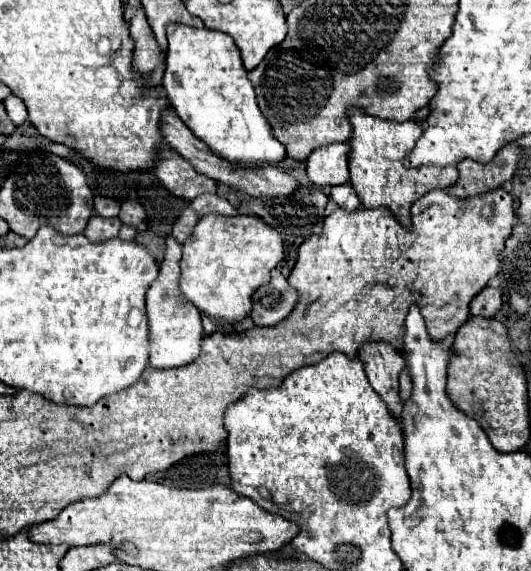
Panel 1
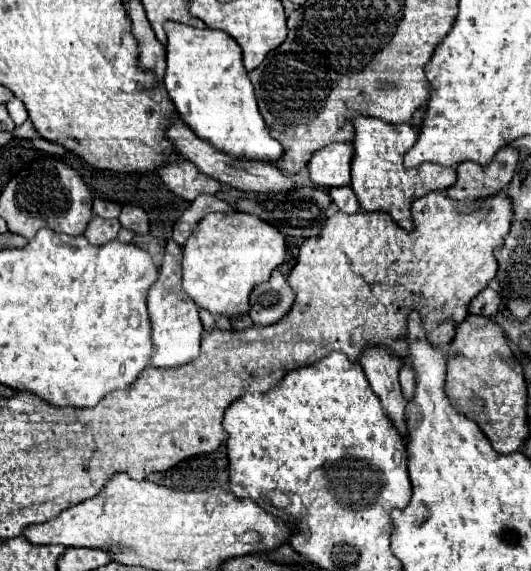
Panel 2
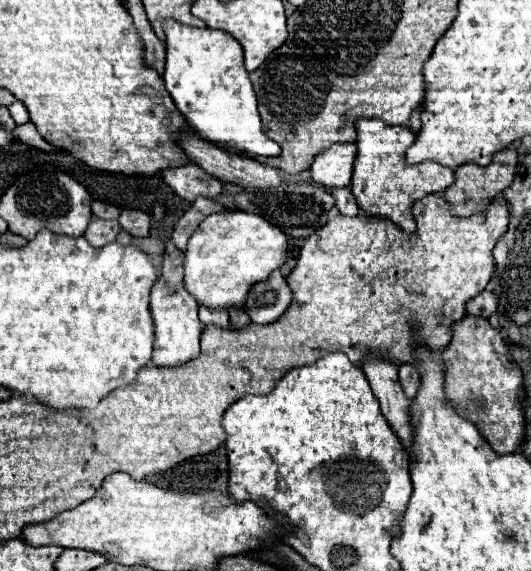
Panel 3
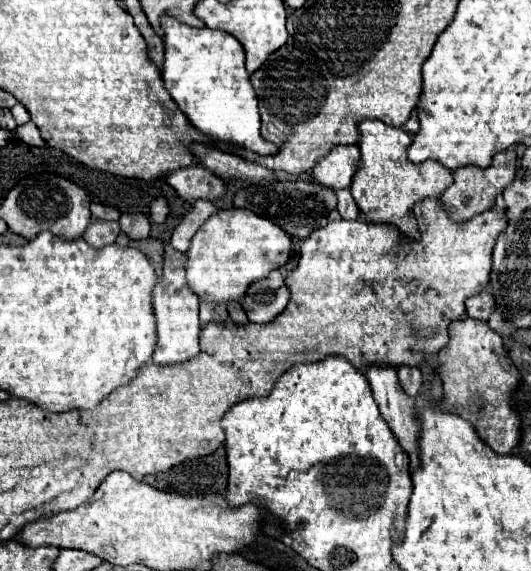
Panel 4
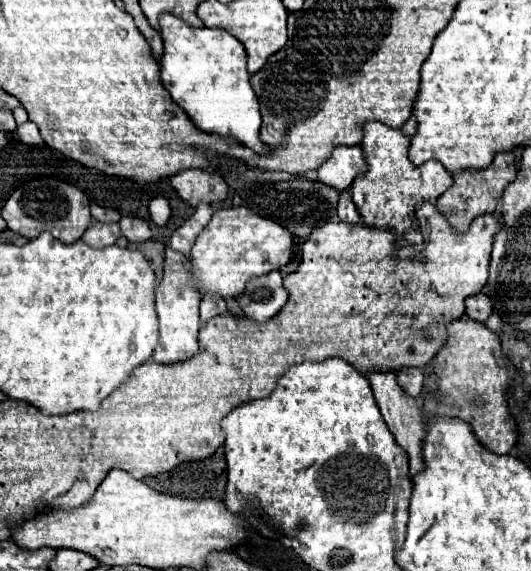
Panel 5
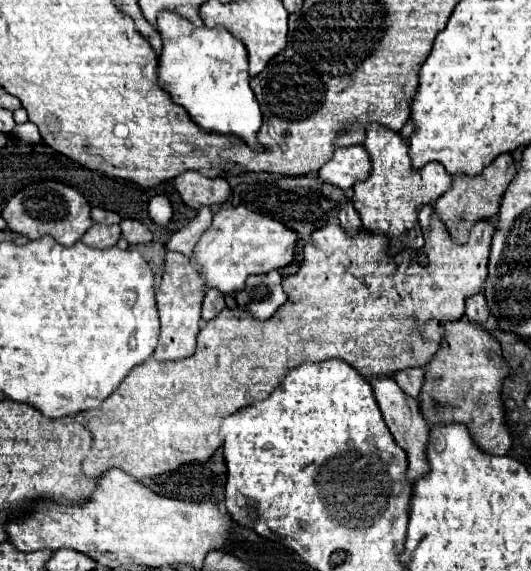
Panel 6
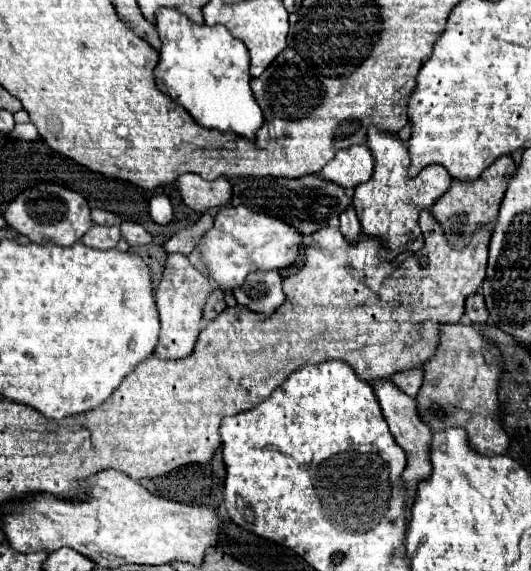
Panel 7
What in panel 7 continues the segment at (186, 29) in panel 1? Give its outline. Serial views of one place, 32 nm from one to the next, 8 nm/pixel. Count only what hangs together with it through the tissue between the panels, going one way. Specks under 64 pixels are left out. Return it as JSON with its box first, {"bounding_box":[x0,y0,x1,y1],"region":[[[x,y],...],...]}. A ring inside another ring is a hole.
{"bounding_box":[156,8,262,142],"region":[[[172,8],[156,12],[156,30],[162,40],[160,62],[156,66],[158,88],[184,106],[200,126],[234,132],[254,142],[256,130],[262,126],[262,110],[250,90],[250,56],[246,46],[224,26],[198,26]]]}

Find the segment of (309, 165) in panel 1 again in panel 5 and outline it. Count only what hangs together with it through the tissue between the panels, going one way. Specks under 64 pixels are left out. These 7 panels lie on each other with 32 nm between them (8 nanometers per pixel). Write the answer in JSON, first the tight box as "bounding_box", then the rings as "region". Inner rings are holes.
{"bounding_box":[316,146,364,190],"region":[[[338,146],[328,160],[316,168],[318,182],[336,190],[350,188],[352,180],[364,172],[364,154],[360,146]]]}

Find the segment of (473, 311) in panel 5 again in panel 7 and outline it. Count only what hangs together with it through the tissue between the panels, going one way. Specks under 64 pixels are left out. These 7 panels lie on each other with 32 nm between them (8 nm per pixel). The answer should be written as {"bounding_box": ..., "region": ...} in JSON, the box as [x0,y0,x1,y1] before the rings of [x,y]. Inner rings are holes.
{"bounding_box":[466,294,488,324],"region":[[[472,294],[466,300],[466,316],[474,322],[474,324],[484,324],[488,320],[488,310],[484,304],[484,296],[482,294]]]}

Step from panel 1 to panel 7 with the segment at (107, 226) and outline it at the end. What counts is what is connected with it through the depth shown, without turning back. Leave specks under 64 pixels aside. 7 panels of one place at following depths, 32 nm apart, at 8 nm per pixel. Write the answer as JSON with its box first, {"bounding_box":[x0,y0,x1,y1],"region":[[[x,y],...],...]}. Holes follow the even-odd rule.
{"bounding_box":[82,224,120,250],"region":[[[94,224],[84,236],[82,242],[90,248],[98,248],[98,250],[110,250],[116,248],[116,242],[120,240],[120,226],[112,226],[112,228],[104,228]]]}

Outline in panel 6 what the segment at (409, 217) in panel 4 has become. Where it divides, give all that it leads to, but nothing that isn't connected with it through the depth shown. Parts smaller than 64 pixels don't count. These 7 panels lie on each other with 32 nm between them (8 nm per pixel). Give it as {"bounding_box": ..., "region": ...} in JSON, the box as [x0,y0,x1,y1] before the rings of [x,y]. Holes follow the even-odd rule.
{"bounding_box":[354,124,452,248],"region":[[[370,124],[366,128],[364,148],[368,150],[372,170],[366,180],[354,184],[354,208],[362,218],[362,226],[372,232],[382,232],[392,238],[392,248],[420,248],[424,244],[420,226],[418,226],[418,208],[432,204],[452,186],[452,176],[440,162],[430,162],[420,170],[410,168],[408,164],[408,140],[400,132],[388,130],[382,124]]]}

